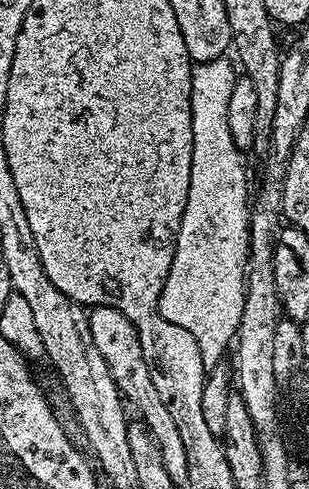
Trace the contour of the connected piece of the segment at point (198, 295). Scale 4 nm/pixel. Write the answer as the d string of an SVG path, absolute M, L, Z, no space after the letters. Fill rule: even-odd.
M220 57L214 61L199 61L193 65L191 75L191 183L185 190L187 207L177 236L177 250L171 263L171 271L165 280L157 311L161 318L191 335L199 360L206 371L222 364L225 348L230 348L236 338L237 328L243 315L247 258L249 256L249 219L251 193L245 178L245 161L235 139L231 139L231 123L227 109L231 107L231 91L239 73L232 60Z

